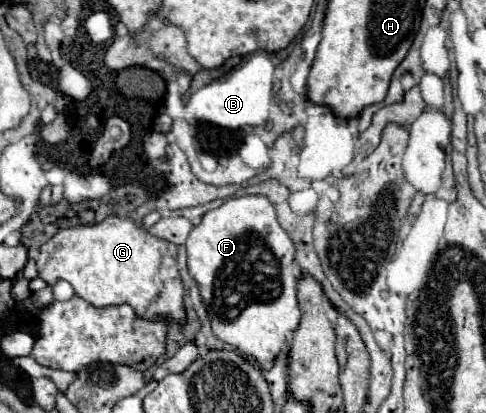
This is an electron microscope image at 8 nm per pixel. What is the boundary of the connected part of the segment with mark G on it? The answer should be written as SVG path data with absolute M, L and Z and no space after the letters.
M116 215L106 217L96 225L78 225L58 231L48 243L40 247L38 277L48 286L32 293L34 305L42 308L53 300L52 288L56 281L64 279L74 287L74 293L94 307L130 305L134 313L150 321L174 321L186 325L184 285L176 267L178 249L170 241L152 237L130 219Z

